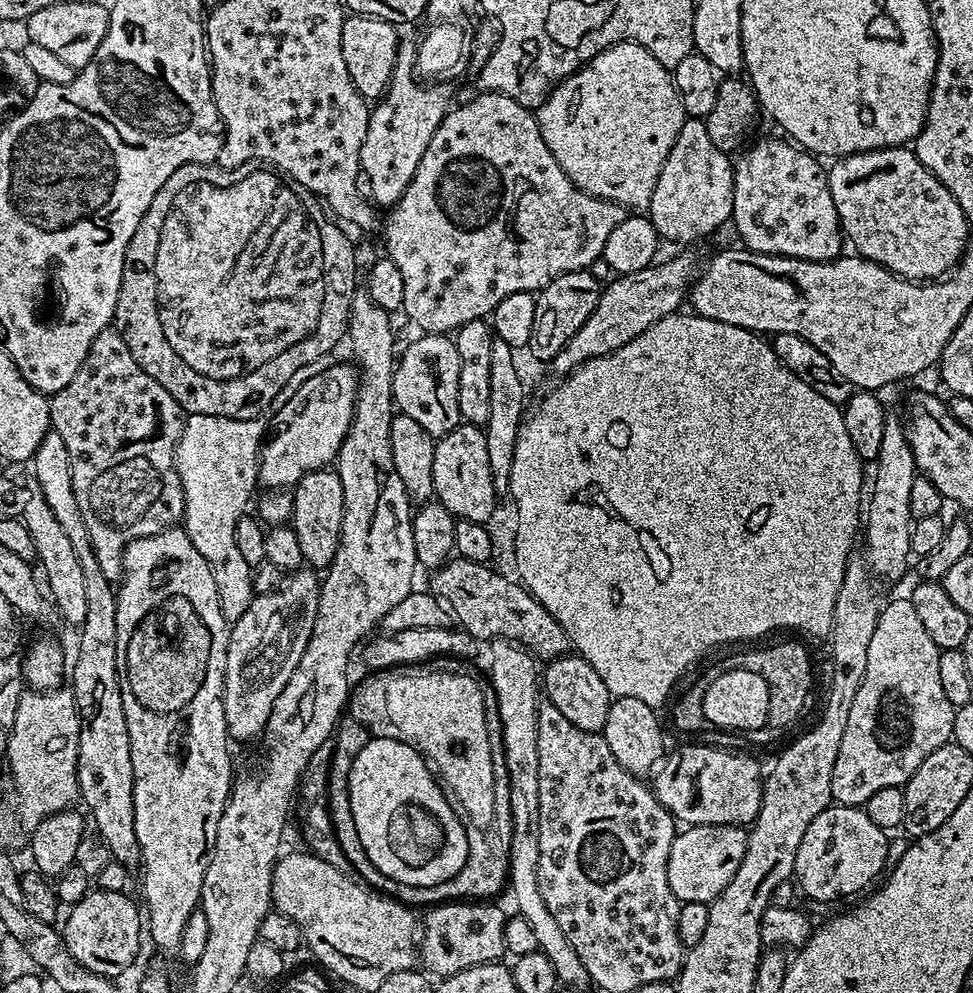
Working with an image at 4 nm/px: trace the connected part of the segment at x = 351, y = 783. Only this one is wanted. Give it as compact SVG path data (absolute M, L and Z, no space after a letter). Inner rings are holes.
M372 736L368 739L364 747L362 747L362 750L357 752L357 756L353 758L352 764L349 765L348 790L350 814L354 816L354 827L358 830L358 842L362 842L365 861L371 867L373 864L386 879L393 880L396 884L409 884L407 887L412 890L429 888L430 886L440 886L442 882L454 878L454 874L458 874L458 870L462 870L462 866L466 866L468 839L466 838L466 830L464 829L464 821L461 813L457 811L453 801L446 795L445 789L434 775L428 761L411 744L397 744L394 738Z

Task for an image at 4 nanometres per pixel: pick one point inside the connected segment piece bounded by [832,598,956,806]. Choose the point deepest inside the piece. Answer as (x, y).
(901, 715)

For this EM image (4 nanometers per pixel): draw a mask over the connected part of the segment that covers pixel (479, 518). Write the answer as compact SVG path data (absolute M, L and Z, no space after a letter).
M461 422L450 434L435 441L432 491L457 520L469 520L482 525L489 523L496 508L498 493L490 470L490 454L486 451L486 434L483 427Z

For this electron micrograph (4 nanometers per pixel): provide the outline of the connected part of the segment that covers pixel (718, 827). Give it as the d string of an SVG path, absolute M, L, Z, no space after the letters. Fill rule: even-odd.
M694 824L677 831L670 846L668 885L684 904L711 904L730 878L738 874L742 858L746 858L748 832L739 824Z

